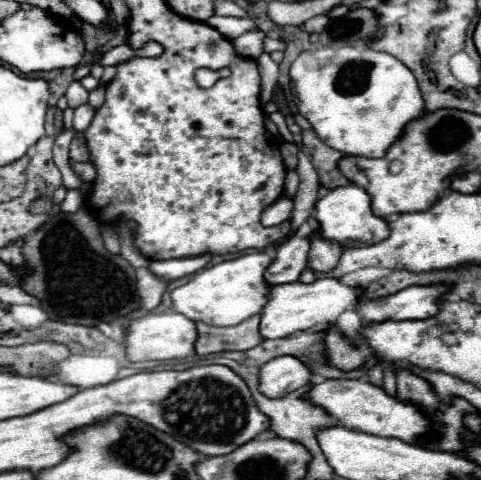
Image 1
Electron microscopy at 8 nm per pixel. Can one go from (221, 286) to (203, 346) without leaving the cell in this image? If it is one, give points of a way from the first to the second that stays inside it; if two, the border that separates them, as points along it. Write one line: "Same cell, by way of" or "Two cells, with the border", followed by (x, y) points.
Two cells, with the border (196, 323), (201, 321), (211, 326), (236, 326), (248, 320), (251, 316), (262, 313)

